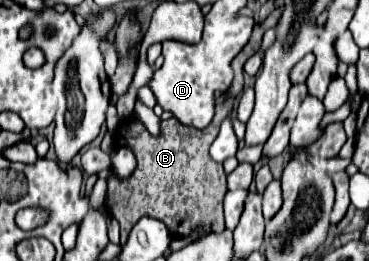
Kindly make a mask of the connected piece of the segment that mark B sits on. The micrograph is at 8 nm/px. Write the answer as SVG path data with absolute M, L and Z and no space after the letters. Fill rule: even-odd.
M263 22L255 24L249 42L243 46L237 58L233 58L233 70L235 70L233 84L225 92L227 96L225 102L221 102L215 108L215 118L205 130L185 126L175 118L171 118L171 120L161 120L159 136L151 136L141 120L125 118L119 122L117 132L113 136L115 146L131 148L137 158L135 174L131 174L129 178L119 178L115 172L107 176L105 208L121 224L121 244L127 242L131 222L137 222L144 216L163 220L169 232L177 238L189 238L195 228L201 228L201 236L213 232L219 234L225 228L223 222L223 196L227 192L225 172L223 166L209 156L209 146L217 138L221 122L229 118L233 112L233 100L243 90L243 64L249 58L249 54L255 54L259 50L263 32L265 32L265 24Z

